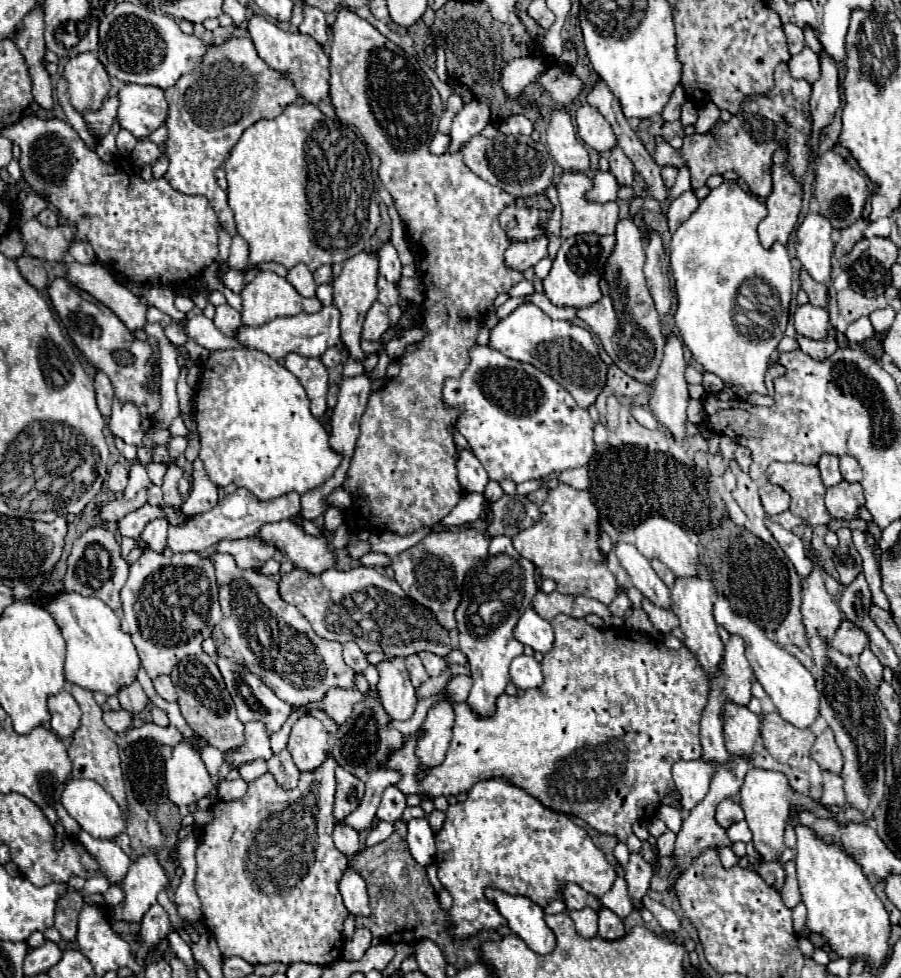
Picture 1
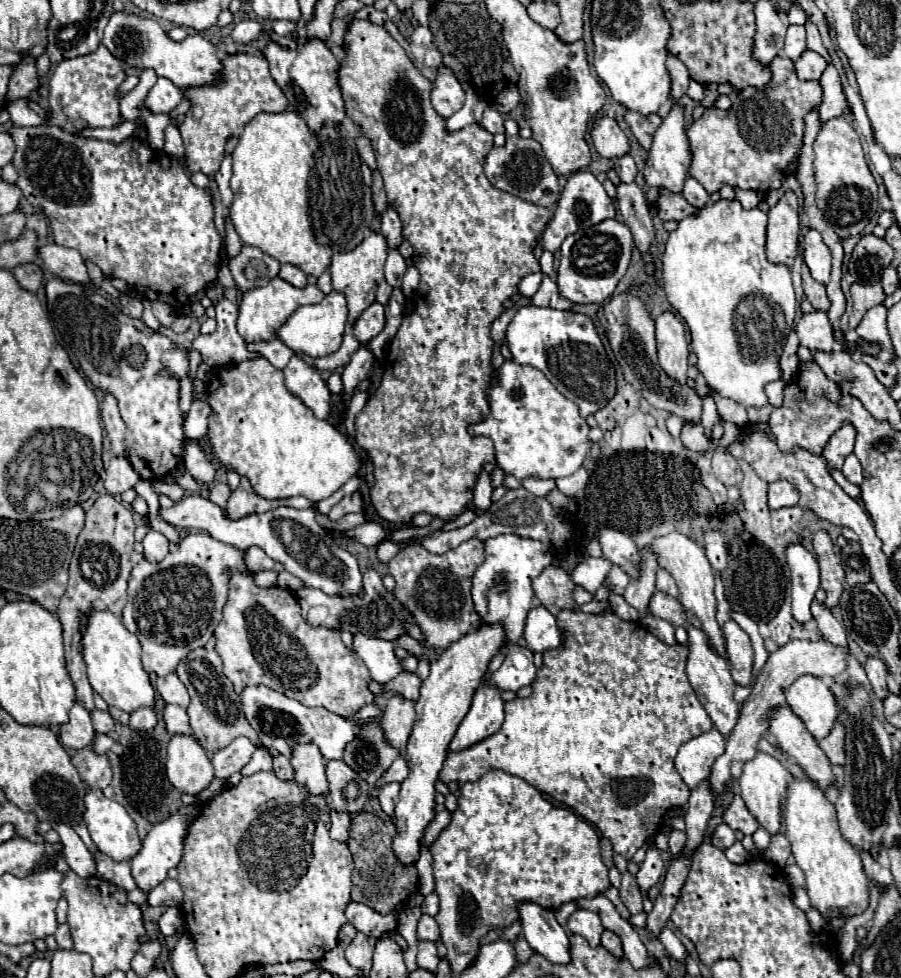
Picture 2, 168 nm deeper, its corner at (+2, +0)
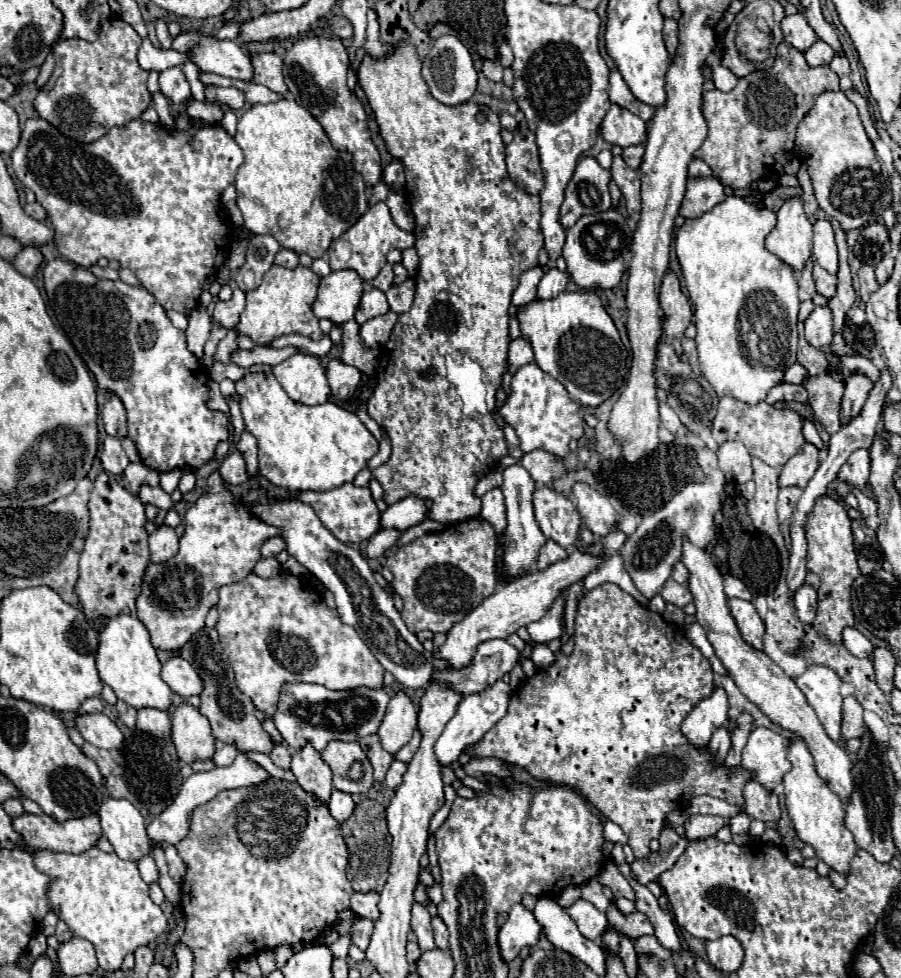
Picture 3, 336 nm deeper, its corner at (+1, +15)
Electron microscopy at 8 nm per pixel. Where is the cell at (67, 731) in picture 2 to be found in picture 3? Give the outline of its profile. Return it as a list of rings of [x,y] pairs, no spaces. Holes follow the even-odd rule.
[[[94,713],[88,717],[76,717],[78,731],[82,737],[100,749],[120,749],[124,735],[118,725],[104,713]]]

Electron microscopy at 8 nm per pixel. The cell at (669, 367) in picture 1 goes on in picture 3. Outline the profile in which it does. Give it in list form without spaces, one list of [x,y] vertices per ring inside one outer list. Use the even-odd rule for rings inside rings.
[[[668,269],[660,289],[660,307],[664,311],[664,333],[668,339],[684,337],[688,323],[692,321],[692,307],[688,297],[682,293],[678,275]]]

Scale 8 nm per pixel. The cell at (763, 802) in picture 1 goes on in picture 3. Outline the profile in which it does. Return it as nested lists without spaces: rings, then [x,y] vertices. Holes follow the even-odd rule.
[[[754,727],[748,743],[742,751],[742,767],[754,771],[756,775],[752,777],[754,781],[760,781],[766,789],[778,789],[782,783],[784,773],[788,773],[788,759],[786,759],[786,751],[788,751],[788,739],[782,737],[780,733],[768,729],[768,727]]]

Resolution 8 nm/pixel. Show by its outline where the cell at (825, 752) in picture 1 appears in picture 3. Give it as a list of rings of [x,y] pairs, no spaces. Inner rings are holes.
[[[844,697],[842,737],[846,741],[852,737],[862,737],[862,733],[866,733],[866,723],[862,715],[864,715],[864,707],[856,701],[856,697]]]

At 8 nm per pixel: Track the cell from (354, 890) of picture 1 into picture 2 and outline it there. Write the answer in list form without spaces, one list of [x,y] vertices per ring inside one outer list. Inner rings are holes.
[[[349,902],[345,914],[347,914],[347,920],[359,932],[373,936],[373,938],[381,938],[385,932],[391,932],[397,928],[395,916],[381,916],[375,910],[371,910],[369,906],[359,904],[359,902]]]

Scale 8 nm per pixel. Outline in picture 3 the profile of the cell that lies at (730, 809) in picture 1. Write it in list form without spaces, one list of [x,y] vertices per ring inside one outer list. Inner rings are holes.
[[[748,781],[744,787],[744,811],[760,821],[778,821],[780,819],[780,805],[778,795],[766,789],[758,781]]]

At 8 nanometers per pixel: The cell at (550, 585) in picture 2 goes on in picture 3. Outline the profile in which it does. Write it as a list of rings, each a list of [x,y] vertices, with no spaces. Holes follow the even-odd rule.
[[[548,539],[546,545],[542,545],[540,551],[538,551],[536,565],[538,565],[538,569],[546,569],[548,565],[552,565],[552,563],[564,559],[564,557],[568,557],[568,553],[558,543],[554,543],[552,539]]]

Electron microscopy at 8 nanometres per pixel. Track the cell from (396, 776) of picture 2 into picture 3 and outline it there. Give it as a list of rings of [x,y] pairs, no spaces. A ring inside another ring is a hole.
[[[416,731],[416,733],[414,733],[414,737],[412,737],[412,741],[410,741],[408,745],[404,745],[404,749],[400,749],[400,751],[396,753],[396,759],[400,759],[400,761],[408,763],[408,761],[414,757],[414,753],[416,753],[416,749],[418,749],[420,741],[422,741],[422,735],[420,735],[420,731]]]

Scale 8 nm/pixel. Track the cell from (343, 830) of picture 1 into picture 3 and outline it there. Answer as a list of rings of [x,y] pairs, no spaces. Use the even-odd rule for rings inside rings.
[[[338,789],[332,791],[328,809],[330,809],[330,815],[332,815],[338,823],[346,821],[346,819],[352,815],[354,807],[356,807],[356,803],[352,801],[352,795],[350,795],[350,793],[344,793],[344,791],[338,791]]]

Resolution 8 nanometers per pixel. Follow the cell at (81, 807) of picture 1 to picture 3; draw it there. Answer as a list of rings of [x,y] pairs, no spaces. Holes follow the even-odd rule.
[[[106,797],[98,815],[104,837],[112,843],[114,853],[120,859],[138,863],[152,853],[152,841],[146,833],[144,817],[130,801]]]

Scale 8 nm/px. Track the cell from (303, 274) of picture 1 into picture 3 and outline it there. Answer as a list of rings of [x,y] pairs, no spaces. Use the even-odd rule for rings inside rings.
[[[280,249],[274,263],[282,265],[282,267],[288,267],[288,269],[294,269],[294,267],[298,267],[298,255],[290,249]]]

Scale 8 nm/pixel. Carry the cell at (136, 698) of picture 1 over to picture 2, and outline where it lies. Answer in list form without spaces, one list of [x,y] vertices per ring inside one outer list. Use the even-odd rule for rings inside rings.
[[[143,706],[143,708],[137,708],[135,712],[131,712],[129,726],[131,726],[133,730],[151,730],[155,724],[157,724],[157,718],[155,718],[153,708]]]

